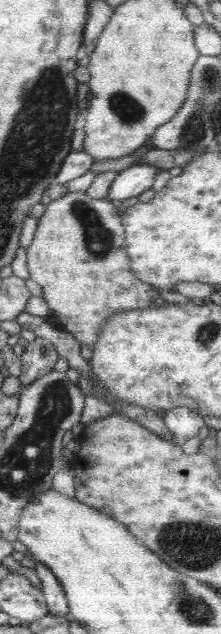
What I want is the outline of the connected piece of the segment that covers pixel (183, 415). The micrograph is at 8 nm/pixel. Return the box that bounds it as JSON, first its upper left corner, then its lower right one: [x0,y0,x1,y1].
[162,407,204,444]

